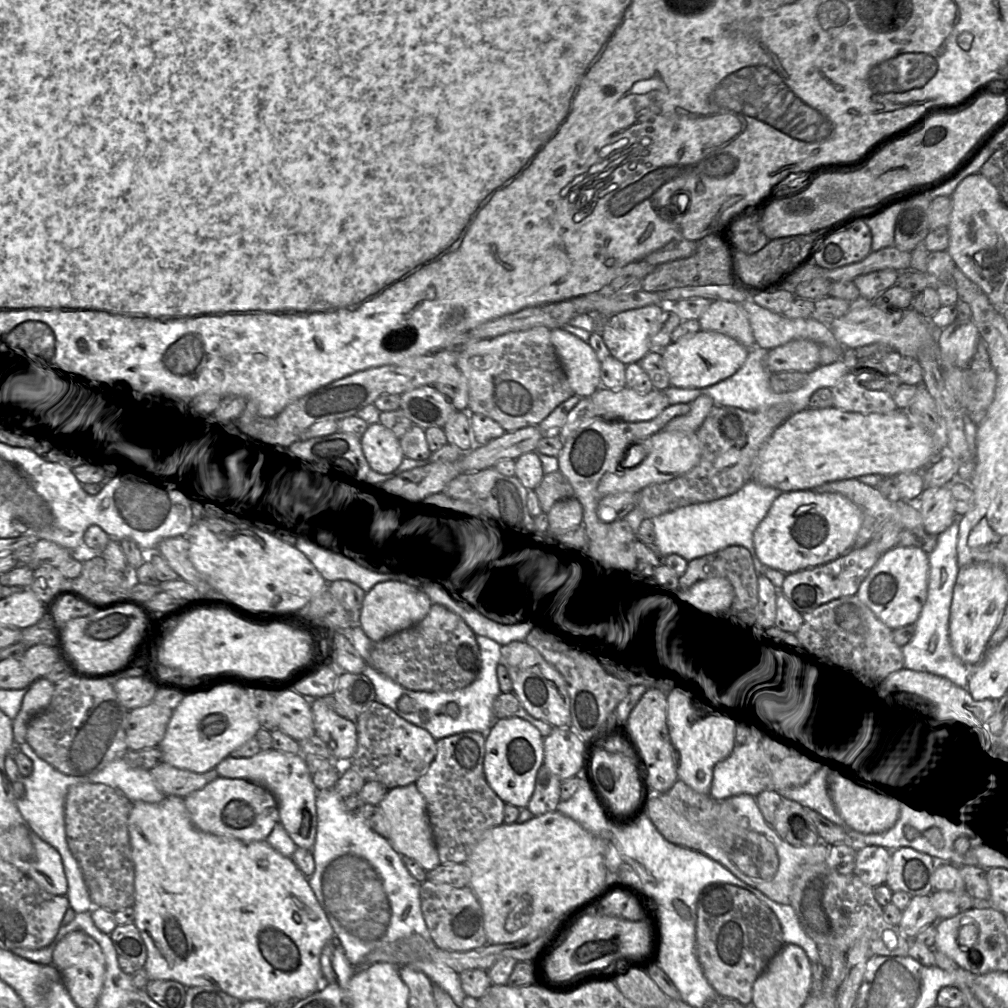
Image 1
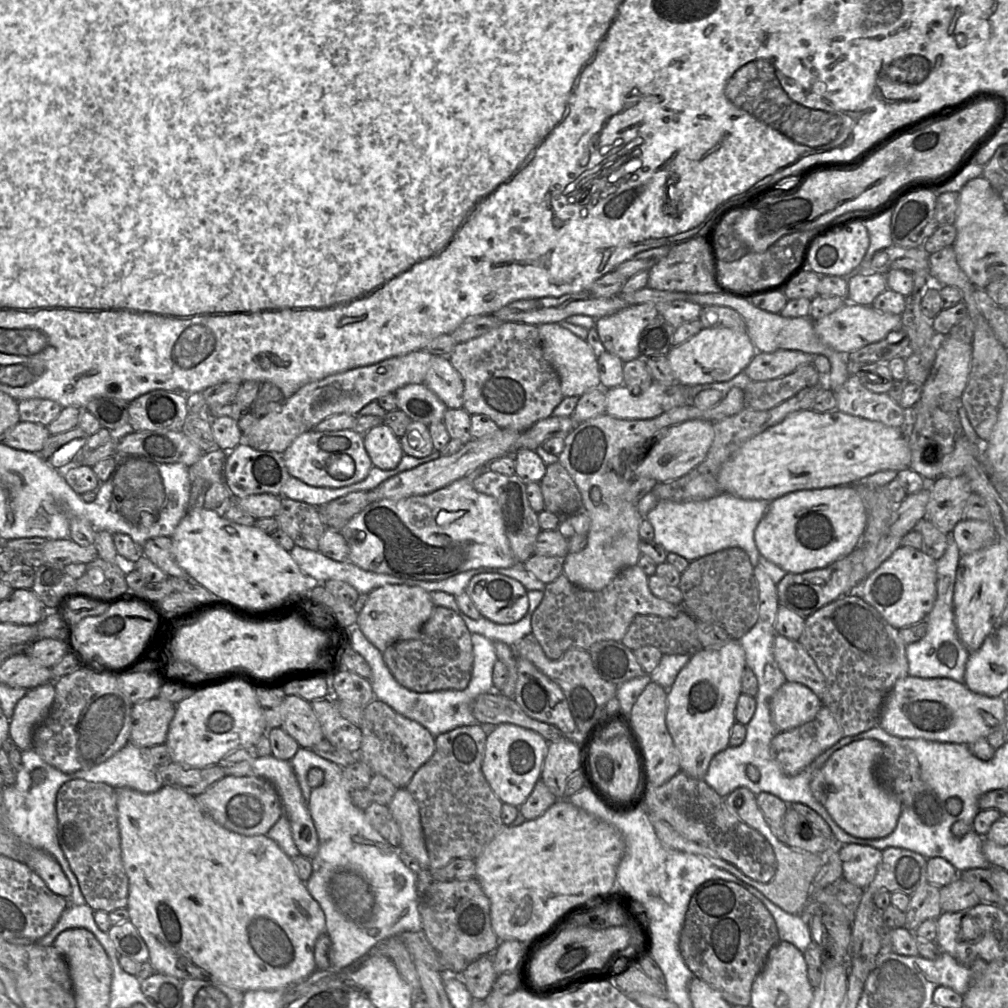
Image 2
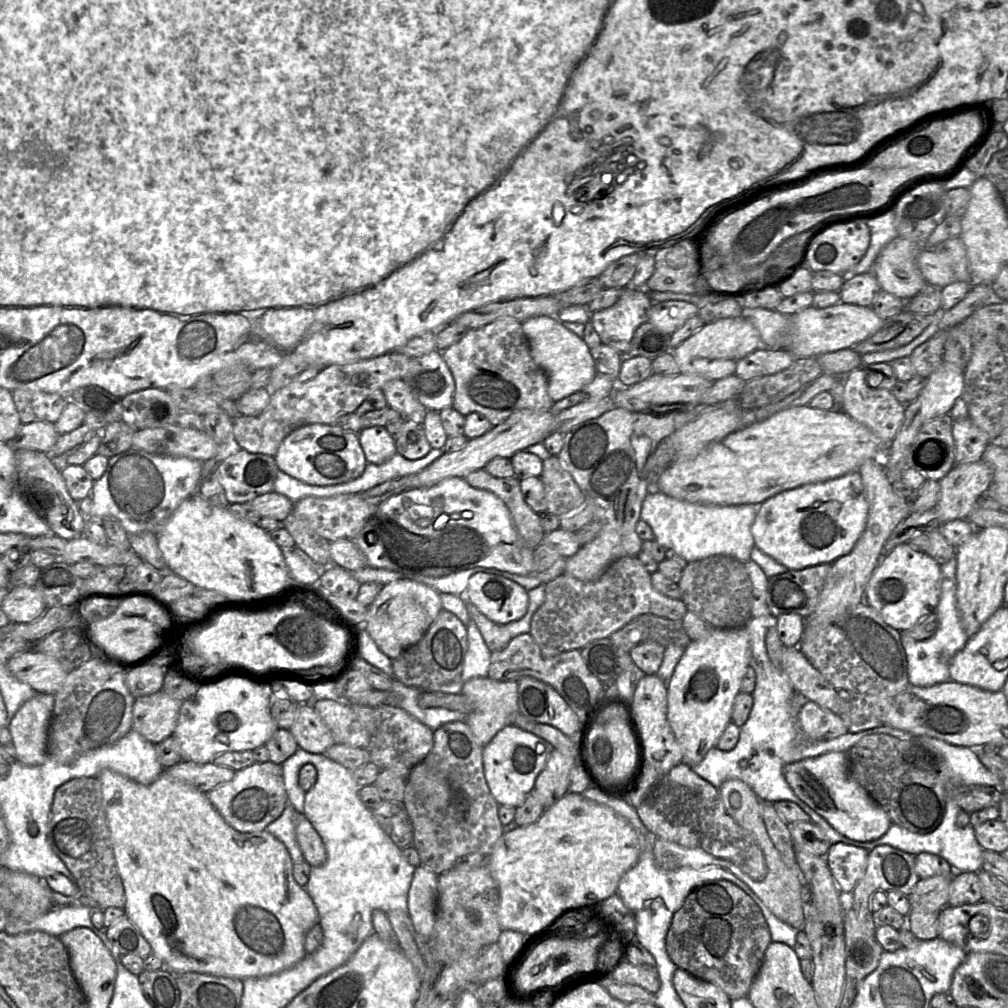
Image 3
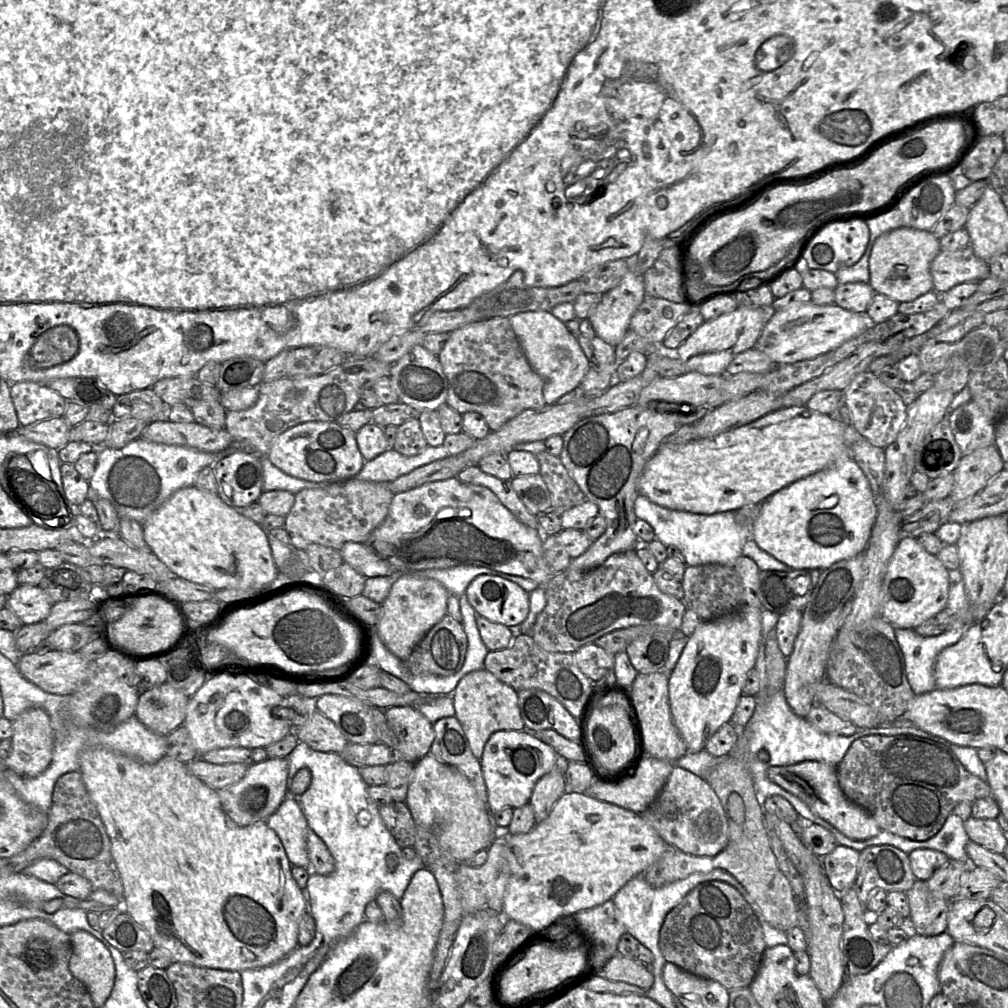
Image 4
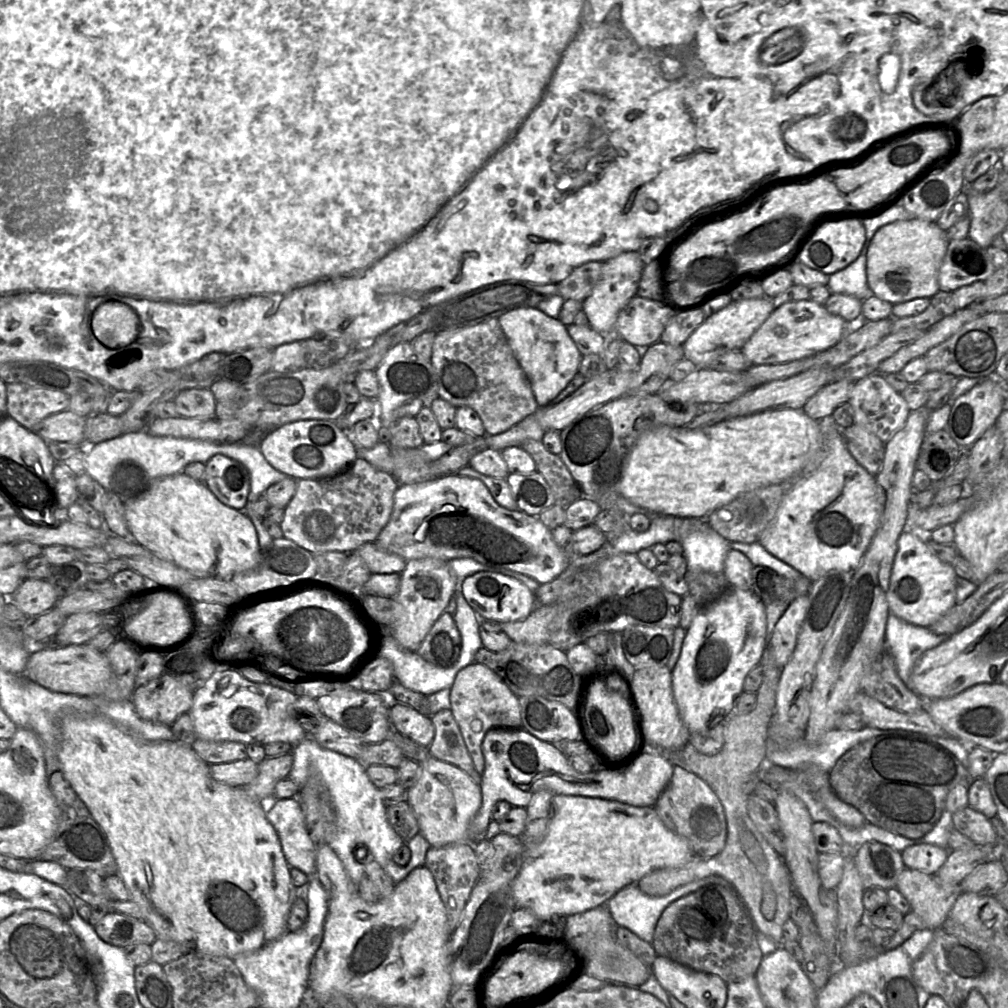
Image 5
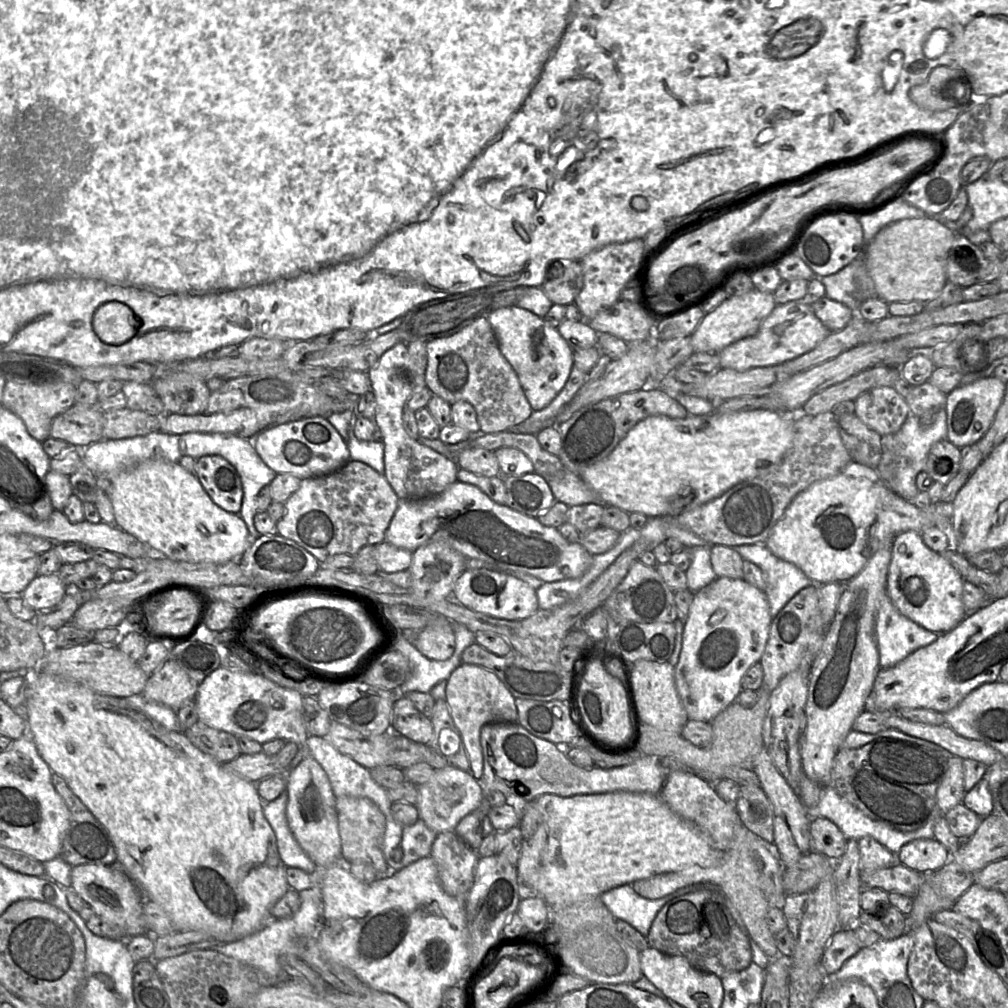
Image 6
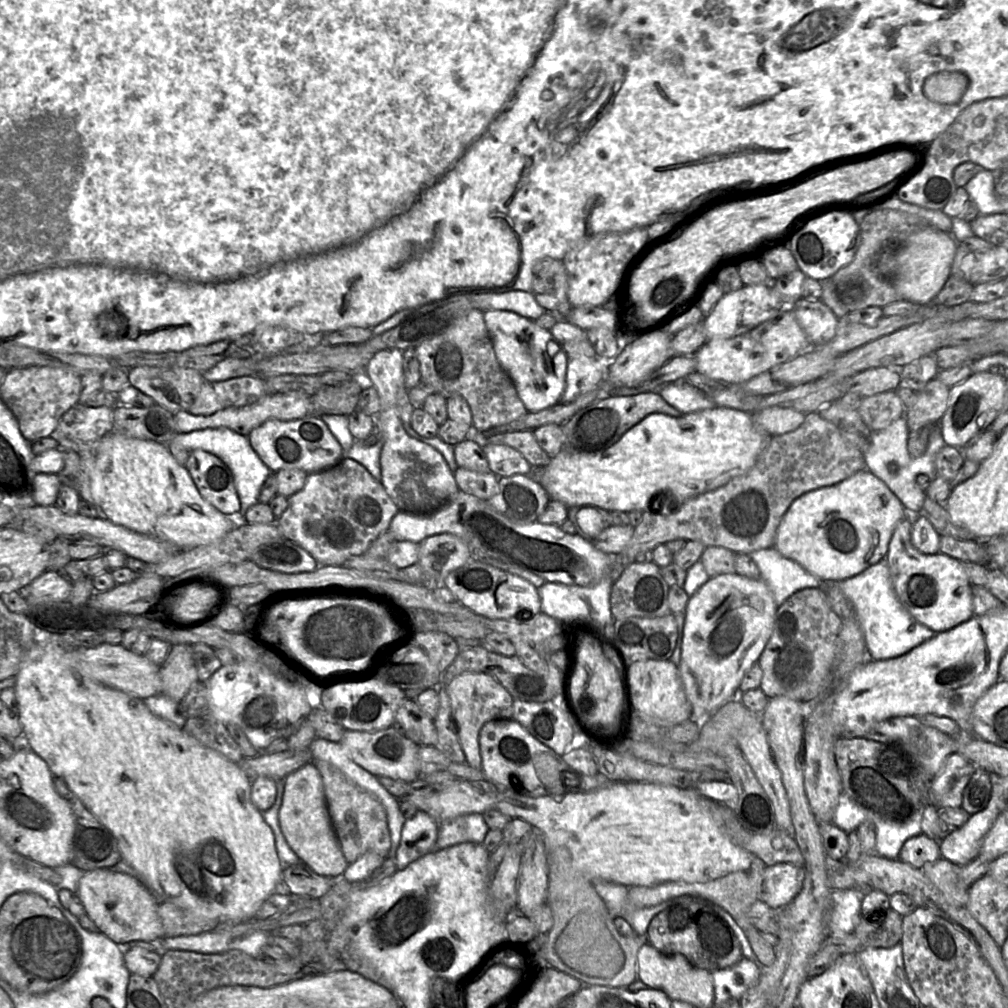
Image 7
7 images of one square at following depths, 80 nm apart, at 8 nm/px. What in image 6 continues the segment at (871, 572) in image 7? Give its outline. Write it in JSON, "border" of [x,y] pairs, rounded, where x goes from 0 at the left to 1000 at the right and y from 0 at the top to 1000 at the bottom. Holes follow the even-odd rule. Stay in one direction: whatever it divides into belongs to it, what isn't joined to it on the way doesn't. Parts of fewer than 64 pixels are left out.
{"border":[[[880,588],[873,596],[868,629],[874,663],[894,657],[912,643],[918,642],[932,632],[894,609]]]}

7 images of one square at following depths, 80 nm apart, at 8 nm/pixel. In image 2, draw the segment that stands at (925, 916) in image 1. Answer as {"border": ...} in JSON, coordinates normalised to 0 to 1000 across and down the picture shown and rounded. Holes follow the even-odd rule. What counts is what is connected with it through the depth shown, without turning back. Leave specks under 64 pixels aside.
{"border":[[[920,875],[904,889],[899,906],[899,918],[902,924],[908,922],[918,913],[930,912],[935,906],[932,880]]]}

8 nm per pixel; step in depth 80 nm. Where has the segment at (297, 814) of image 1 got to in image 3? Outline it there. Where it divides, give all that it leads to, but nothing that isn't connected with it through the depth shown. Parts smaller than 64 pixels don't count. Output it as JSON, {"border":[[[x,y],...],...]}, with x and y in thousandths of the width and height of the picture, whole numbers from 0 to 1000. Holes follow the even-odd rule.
{"border":[[[296,808],[295,810],[294,832],[300,844],[302,853],[309,860],[315,860],[322,856],[324,846],[321,836],[302,808]]]}

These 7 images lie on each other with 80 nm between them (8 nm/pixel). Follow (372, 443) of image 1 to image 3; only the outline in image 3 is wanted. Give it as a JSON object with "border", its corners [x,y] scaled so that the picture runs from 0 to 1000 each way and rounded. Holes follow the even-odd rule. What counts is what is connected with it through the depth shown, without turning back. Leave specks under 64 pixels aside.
{"border":[[[381,423],[359,425],[356,438],[365,459],[379,460],[394,449],[392,438]]]}

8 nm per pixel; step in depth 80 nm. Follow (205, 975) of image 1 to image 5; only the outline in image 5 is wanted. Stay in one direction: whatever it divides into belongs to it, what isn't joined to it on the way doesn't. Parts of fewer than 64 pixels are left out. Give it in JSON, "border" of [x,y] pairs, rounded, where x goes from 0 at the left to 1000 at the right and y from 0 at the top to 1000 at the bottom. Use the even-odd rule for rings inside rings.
{"border":[[[69,709],[61,715],[58,754],[63,770],[104,825],[116,856],[116,866],[129,892],[138,898],[142,913],[154,924],[155,931],[181,936],[188,939],[188,944],[223,948],[231,952],[234,947],[256,942],[286,924],[288,902],[298,885],[290,876],[288,859],[275,825],[264,811],[264,799],[247,789],[242,781],[231,781],[212,774],[208,768],[208,759],[194,748],[190,740],[174,734],[142,734],[101,709]]]}

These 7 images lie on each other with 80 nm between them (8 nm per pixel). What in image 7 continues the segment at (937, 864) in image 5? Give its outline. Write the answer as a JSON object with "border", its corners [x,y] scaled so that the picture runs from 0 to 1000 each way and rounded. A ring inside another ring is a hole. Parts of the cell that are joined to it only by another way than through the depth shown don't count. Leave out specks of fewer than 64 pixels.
{"border":[[[917,826],[901,831],[892,846],[892,853],[911,862],[933,850],[932,834]]]}

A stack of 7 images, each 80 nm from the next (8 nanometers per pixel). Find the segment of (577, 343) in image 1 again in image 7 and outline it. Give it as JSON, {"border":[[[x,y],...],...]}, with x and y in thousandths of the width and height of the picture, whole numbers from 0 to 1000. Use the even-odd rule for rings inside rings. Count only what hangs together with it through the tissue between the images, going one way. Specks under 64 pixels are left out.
{"border":[[[504,308],[480,309],[480,318],[493,357],[508,376],[522,406],[525,409],[534,409],[554,401],[562,382],[564,355],[546,327]]]}

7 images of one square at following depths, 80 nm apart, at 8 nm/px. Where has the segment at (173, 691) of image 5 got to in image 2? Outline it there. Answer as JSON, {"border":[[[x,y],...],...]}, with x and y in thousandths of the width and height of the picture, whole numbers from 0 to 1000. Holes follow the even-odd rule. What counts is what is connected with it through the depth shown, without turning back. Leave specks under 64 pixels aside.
{"border":[[[154,691],[131,700],[128,736],[139,743],[164,738],[175,699]]]}

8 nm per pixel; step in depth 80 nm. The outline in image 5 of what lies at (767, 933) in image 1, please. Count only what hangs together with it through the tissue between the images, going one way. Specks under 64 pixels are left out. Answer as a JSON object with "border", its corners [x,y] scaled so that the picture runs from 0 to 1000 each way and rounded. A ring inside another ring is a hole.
{"border":[[[714,877],[696,880],[663,898],[651,917],[646,938],[654,948],[713,968],[721,976],[749,968],[758,948],[738,897],[727,880]]]}

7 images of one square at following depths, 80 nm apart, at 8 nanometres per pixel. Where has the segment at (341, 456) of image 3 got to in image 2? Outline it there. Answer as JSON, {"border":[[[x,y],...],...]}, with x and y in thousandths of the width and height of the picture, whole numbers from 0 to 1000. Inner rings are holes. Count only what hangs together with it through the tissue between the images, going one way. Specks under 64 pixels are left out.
{"border":[[[350,426],[315,428],[296,432],[280,449],[287,470],[312,483],[337,484],[362,475],[370,463],[360,432]]]}

